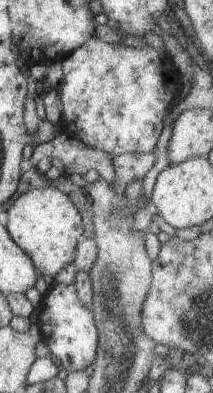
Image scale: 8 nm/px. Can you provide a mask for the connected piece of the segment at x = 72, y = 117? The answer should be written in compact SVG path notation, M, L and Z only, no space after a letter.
M91 36L71 55L61 60L64 83L58 92L62 101L59 127L68 136L77 138L96 150L105 150L115 157L123 152L151 153L156 148L162 129L163 118L180 91L184 76L176 70L169 57L162 56L155 48L146 45L139 49L124 42L103 42Z

